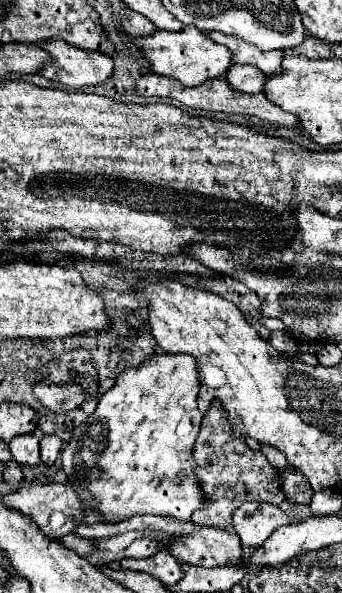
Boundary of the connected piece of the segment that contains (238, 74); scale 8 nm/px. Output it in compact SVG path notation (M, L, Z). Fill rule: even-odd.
M232 65L226 73L226 79L242 93L260 93L266 85L266 75L254 65Z

